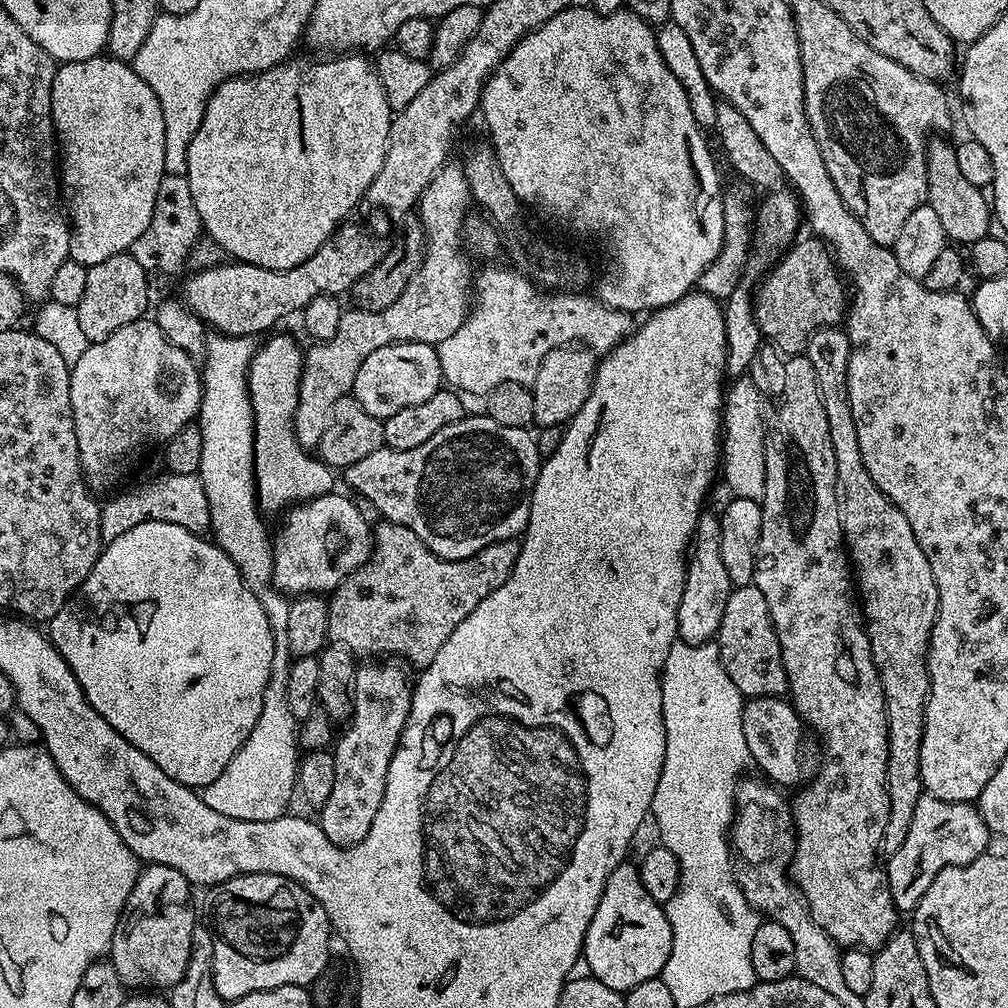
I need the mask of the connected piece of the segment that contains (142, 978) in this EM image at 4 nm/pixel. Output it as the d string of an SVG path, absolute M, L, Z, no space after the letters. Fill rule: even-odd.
M148 864L137 876L128 905L114 930L110 949L110 962L114 970L118 970L118 978L122 978L125 989L171 990L184 977L190 963L192 935L198 926L196 912L192 909L192 892L193 885L189 884L187 878L165 864Z

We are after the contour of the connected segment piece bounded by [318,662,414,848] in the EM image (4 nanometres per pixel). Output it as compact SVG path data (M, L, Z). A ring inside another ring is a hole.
M364 662L356 670L356 686L352 693L352 714L343 725L344 733L339 733L334 744L334 786L330 790L330 798L318 809L318 823L326 834L329 845L337 848L349 848L366 834L370 834L370 826L374 826L374 814L378 814L378 806L382 806L382 794L386 794L386 772L390 770L390 760L394 758L394 750L402 738L402 730L406 720L410 718L412 705L413 681L399 668L396 662Z

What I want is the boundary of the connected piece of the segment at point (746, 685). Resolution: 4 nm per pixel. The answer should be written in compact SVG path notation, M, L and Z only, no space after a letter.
M755 583L733 587L714 642L720 648L720 661L726 674L730 674L730 682L738 686L741 696L780 698L788 692L788 674L784 669L778 634L770 618L770 606Z

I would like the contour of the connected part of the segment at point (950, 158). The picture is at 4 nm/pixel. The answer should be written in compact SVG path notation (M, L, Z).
M929 139L924 153L926 154L927 201L941 219L945 237L953 243L971 246L989 235L992 221L991 203L985 191L971 185L958 166L958 154L955 147L944 140Z

